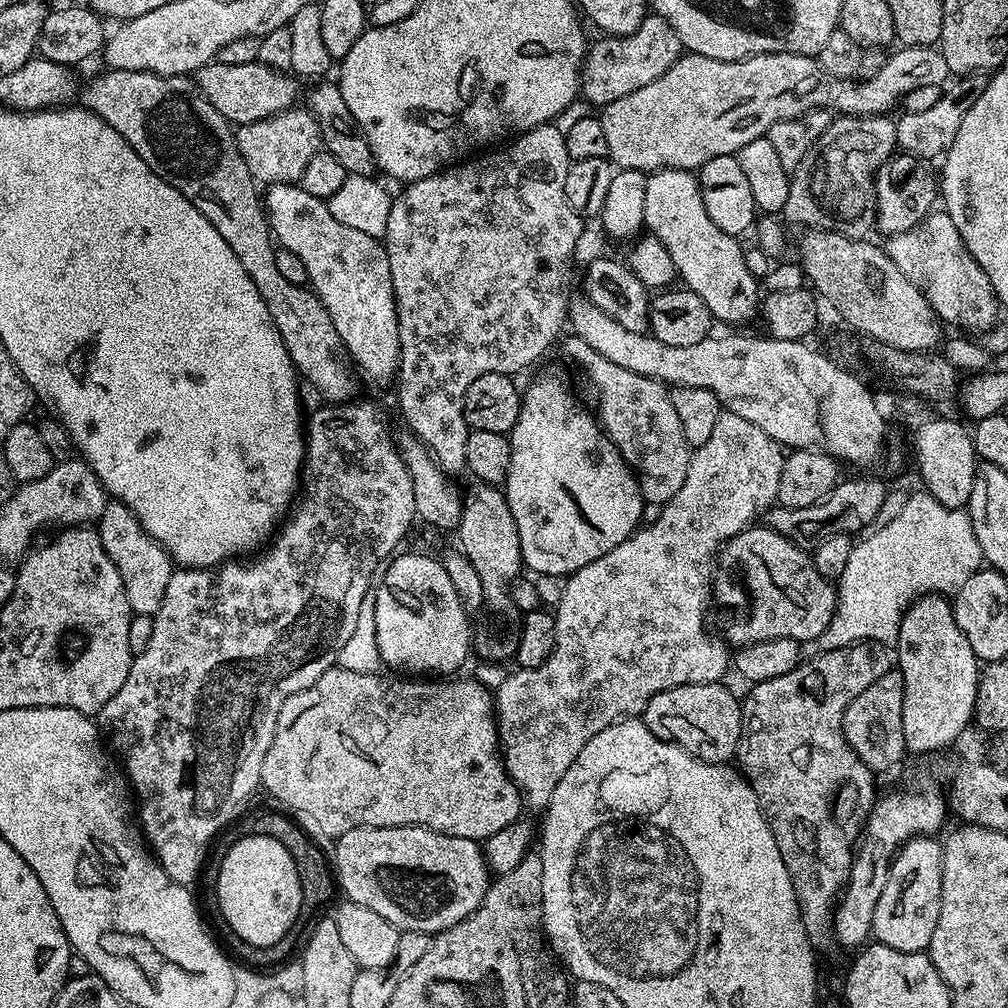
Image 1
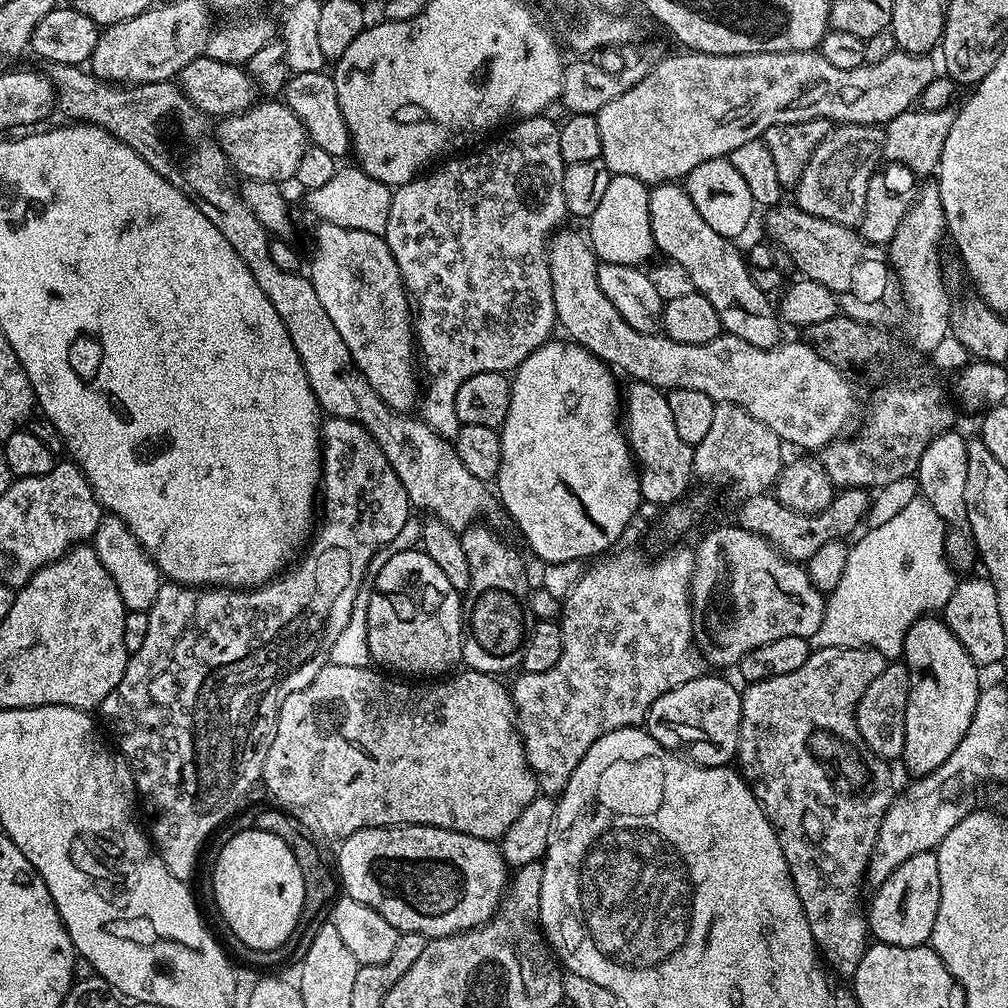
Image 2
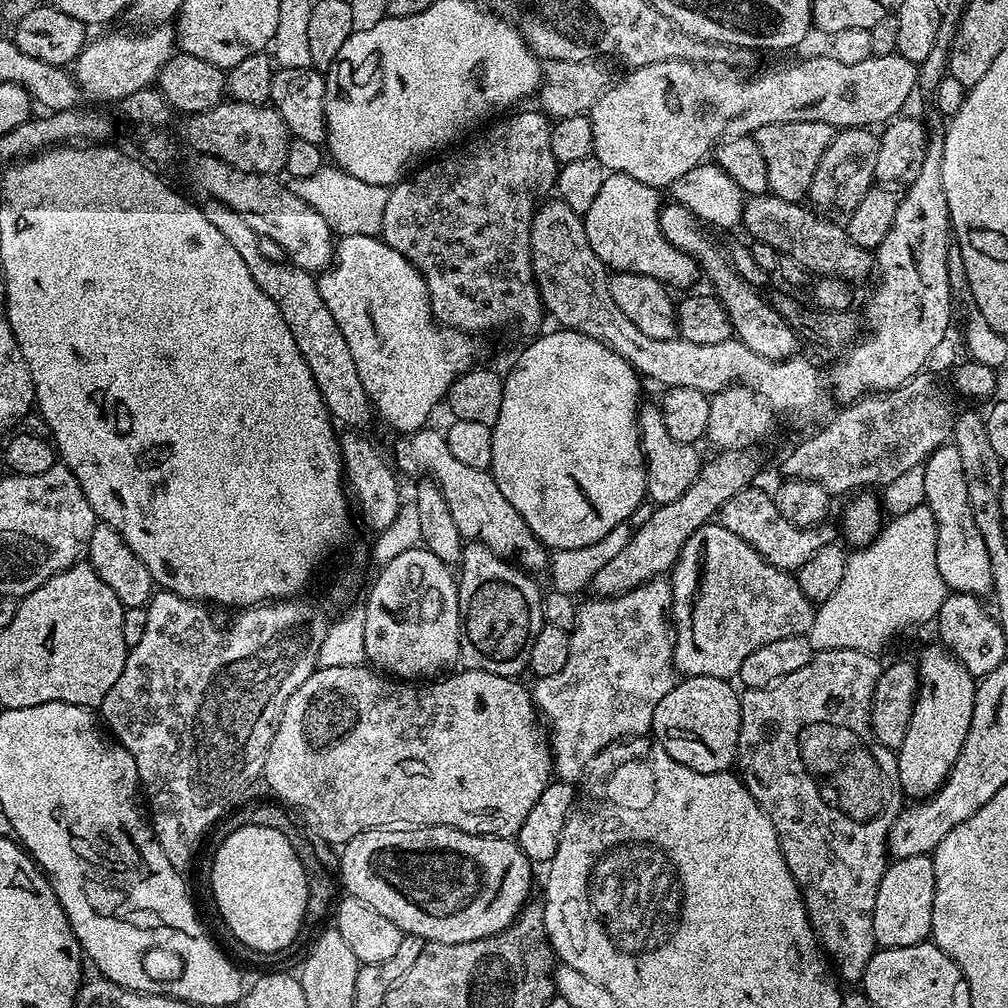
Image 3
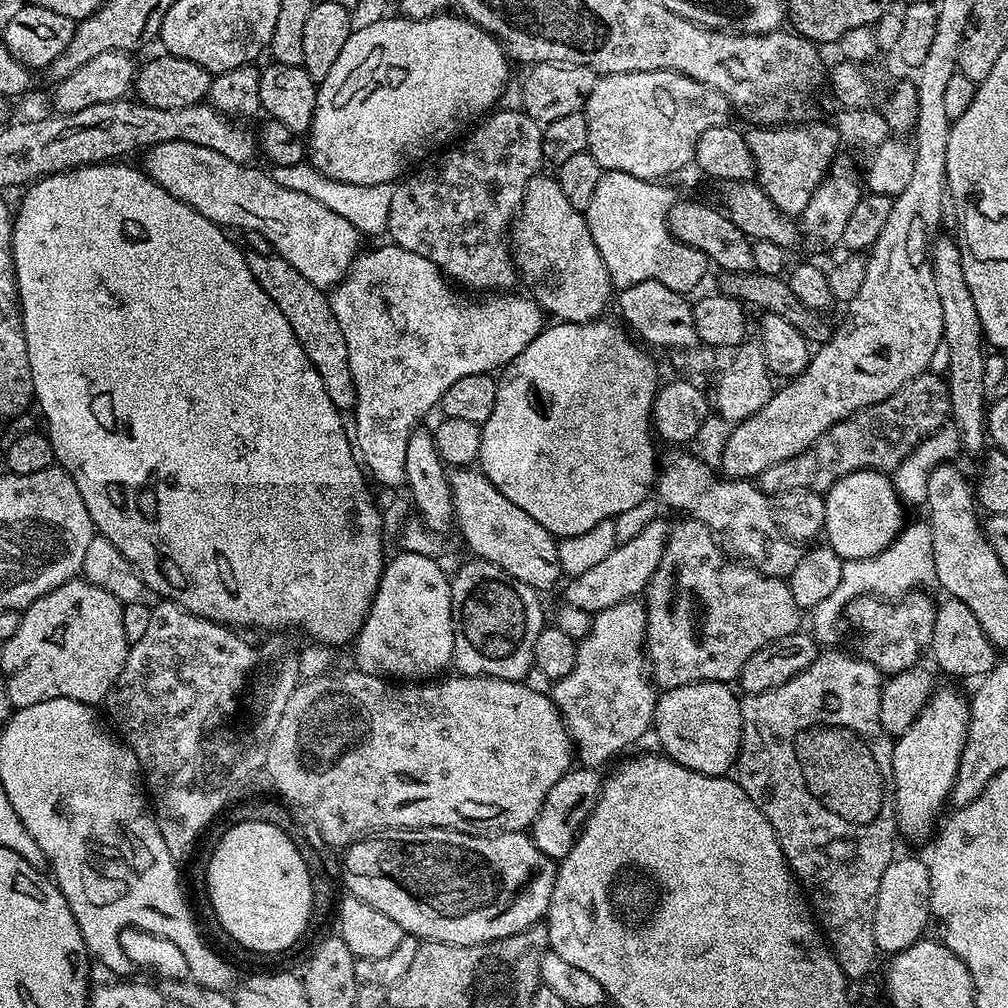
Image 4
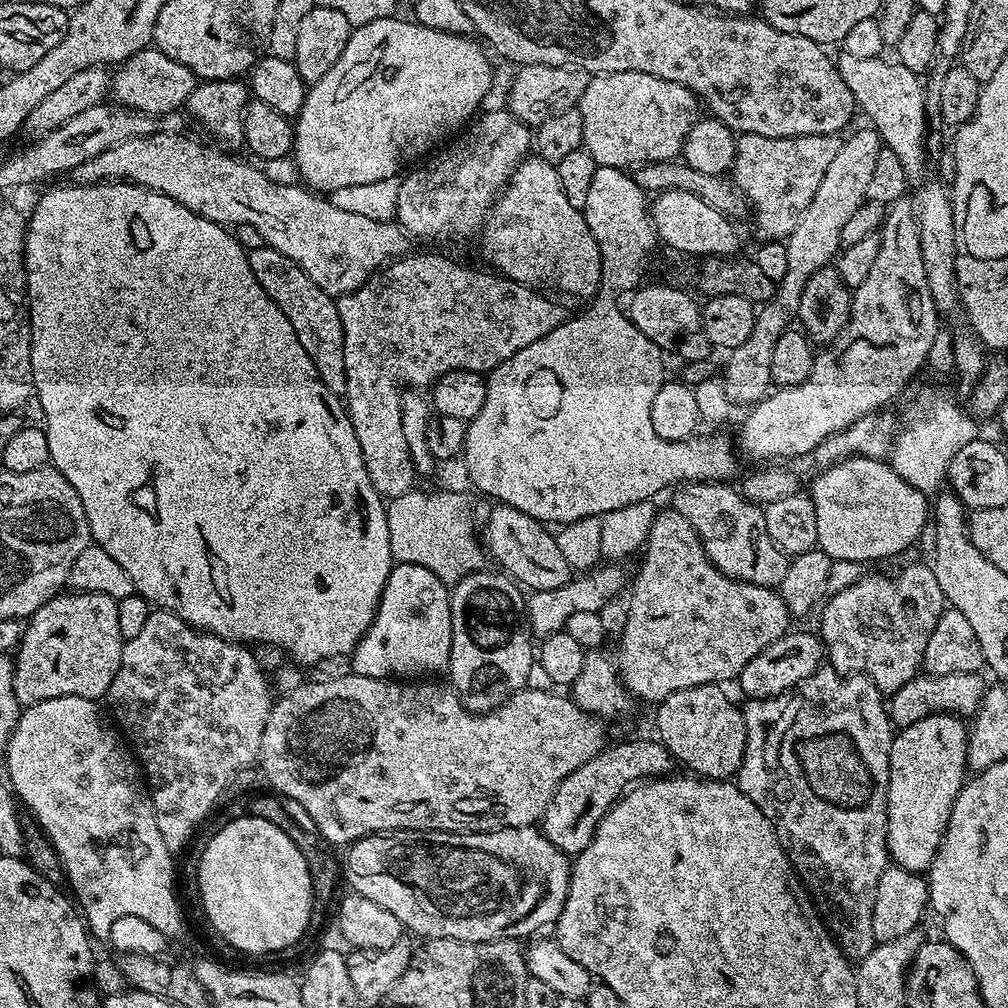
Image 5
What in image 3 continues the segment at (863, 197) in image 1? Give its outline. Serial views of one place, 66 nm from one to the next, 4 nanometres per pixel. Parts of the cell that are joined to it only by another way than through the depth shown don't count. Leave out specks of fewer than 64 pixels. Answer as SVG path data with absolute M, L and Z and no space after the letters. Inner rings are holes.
M845 128L833 135L822 162L818 162L818 170L814 170L807 194L807 199L813 200L817 209L837 208L841 214L847 214L856 209L868 189L873 187L880 140L872 132L875 131L868 128Z

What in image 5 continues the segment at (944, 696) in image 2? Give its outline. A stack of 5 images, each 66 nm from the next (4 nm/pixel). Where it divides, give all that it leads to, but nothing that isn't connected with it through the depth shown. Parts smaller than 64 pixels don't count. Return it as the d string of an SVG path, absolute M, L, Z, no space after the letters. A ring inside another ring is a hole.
M927 716L893 735L890 746L890 786L888 787L888 854L893 865L911 872L927 873L940 848L940 839L948 825L954 802L966 783L968 733L959 716Z

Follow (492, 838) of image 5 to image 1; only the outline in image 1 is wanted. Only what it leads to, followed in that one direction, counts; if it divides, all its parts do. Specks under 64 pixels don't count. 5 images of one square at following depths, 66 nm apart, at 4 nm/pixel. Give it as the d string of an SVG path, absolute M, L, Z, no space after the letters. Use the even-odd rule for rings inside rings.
M415 826L406 828L351 828L346 830L346 834L342 834L335 841L335 844L334 875L338 881L339 891L345 892L343 895L347 899L358 902L358 906L370 906L370 910L374 910L374 914L382 914L382 918L386 918L386 922L393 924L400 932L409 932L410 930L429 934L445 932L450 926L462 922L467 916L474 914L474 910L478 910L478 906L484 902L484 895L490 883L490 869L487 860L484 859L483 847L470 838L454 838L429 828L417 828Z

